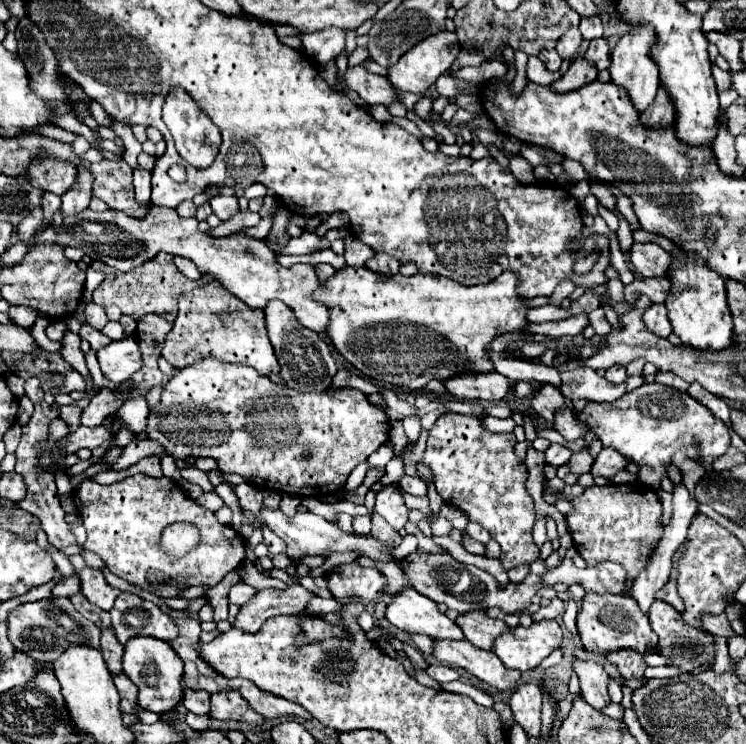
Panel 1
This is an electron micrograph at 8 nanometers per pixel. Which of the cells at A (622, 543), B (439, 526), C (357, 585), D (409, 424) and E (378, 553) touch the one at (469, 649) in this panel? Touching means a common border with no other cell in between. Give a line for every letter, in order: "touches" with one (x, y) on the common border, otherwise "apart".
A: apart
B: apart
C: apart
D: apart
E: apart

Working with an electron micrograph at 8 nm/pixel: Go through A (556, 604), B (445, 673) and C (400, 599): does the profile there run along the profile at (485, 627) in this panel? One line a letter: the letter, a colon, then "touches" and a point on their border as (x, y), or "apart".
A: apart
B: apart
C: touches (460, 628)

